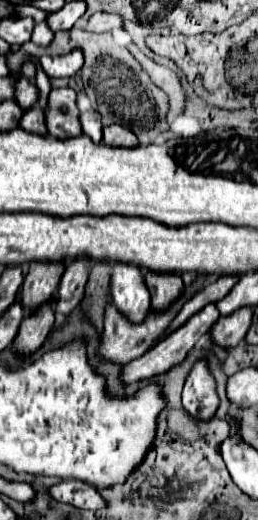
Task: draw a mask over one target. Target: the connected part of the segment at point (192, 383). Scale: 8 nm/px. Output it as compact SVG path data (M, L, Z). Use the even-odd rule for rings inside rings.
M197 360L183 386L183 408L197 420L213 420L219 408L215 378L207 360Z

